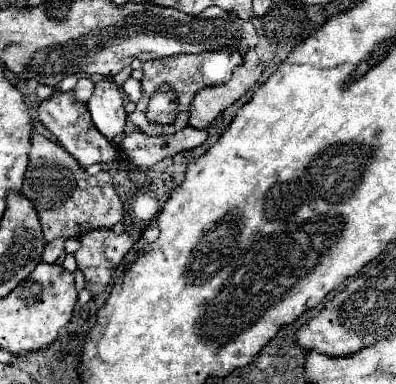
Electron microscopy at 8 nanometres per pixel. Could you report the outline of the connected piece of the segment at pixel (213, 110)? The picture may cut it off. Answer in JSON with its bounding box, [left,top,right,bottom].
[189,66,263,128]

